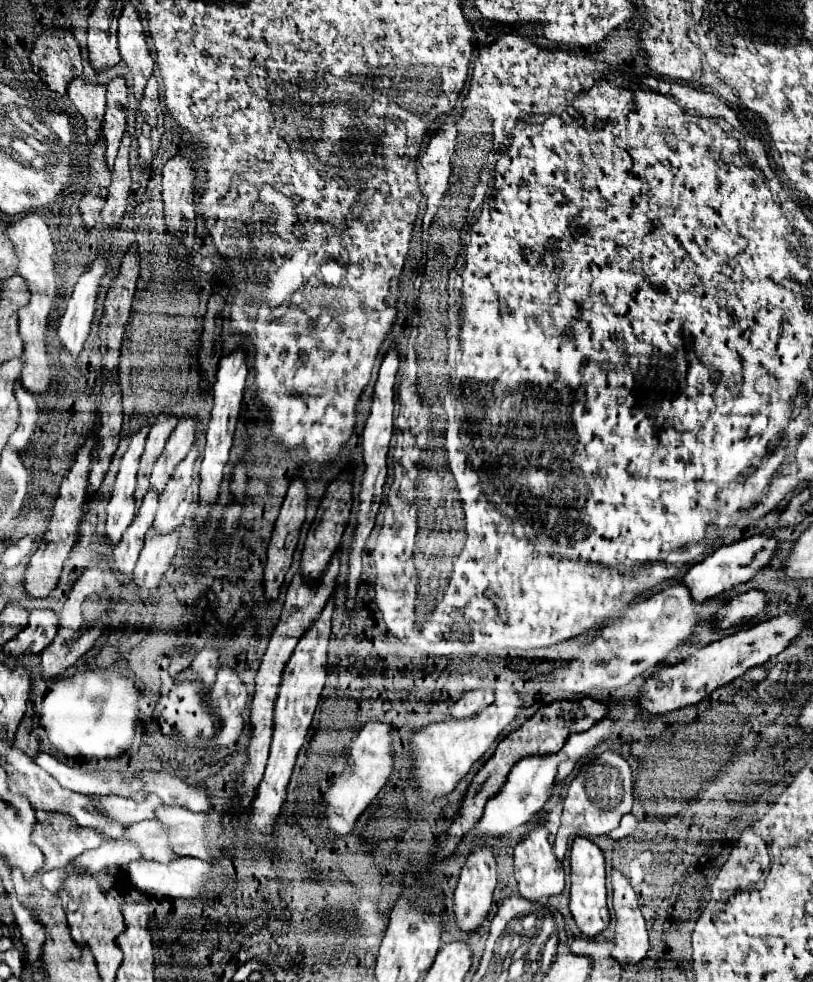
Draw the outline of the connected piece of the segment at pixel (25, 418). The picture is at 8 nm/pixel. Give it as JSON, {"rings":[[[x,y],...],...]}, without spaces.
{"rings":[[[21,383],[17,385],[17,401],[19,401],[21,417],[19,417],[19,425],[17,425],[15,433],[9,437],[9,447],[13,451],[23,451],[25,445],[29,443],[31,435],[35,433],[37,419],[39,419],[39,407],[37,407],[35,395],[29,393]]]}

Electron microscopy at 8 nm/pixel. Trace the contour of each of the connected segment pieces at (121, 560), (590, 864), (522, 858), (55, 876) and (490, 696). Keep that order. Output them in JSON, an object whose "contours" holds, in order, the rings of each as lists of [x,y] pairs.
{"contours":[[[[149,489],[147,495],[139,503],[139,511],[135,513],[133,523],[125,529],[121,541],[113,547],[113,557],[111,563],[117,571],[131,575],[133,567],[137,563],[139,551],[143,547],[143,537],[149,531],[153,517],[155,517],[155,507],[157,507],[157,497],[159,493],[155,489]]],[[[579,837],[573,841],[571,847],[571,901],[569,911],[577,923],[577,927],[583,931],[583,935],[593,937],[607,929],[609,925],[609,911],[605,903],[605,859],[603,851],[589,839]]],[[[537,827],[531,833],[527,833],[527,837],[515,847],[515,879],[519,885],[519,893],[537,903],[537,901],[545,901],[553,895],[559,895],[565,887],[565,873],[561,863],[555,859],[551,843],[547,841],[547,829],[545,827]]],[[[53,869],[53,871],[45,871],[41,875],[41,883],[45,889],[57,893],[59,891],[59,883],[63,881],[63,869]]],[[[487,689],[485,693],[481,693],[481,691],[465,691],[461,695],[461,699],[457,703],[453,703],[451,715],[459,719],[459,717],[467,717],[467,715],[479,713],[481,707],[487,707],[493,699],[495,699],[495,693],[491,689]]]]}

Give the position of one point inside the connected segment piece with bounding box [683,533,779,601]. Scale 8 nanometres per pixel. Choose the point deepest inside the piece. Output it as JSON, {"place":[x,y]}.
{"place":[731,565]}

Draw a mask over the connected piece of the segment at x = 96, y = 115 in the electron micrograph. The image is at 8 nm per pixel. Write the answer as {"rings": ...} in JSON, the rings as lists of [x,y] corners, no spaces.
{"rings":[[[75,77],[67,85],[67,95],[73,105],[79,109],[87,123],[89,143],[95,143],[99,129],[103,125],[105,113],[105,85],[97,85],[87,81],[85,77]]]}

